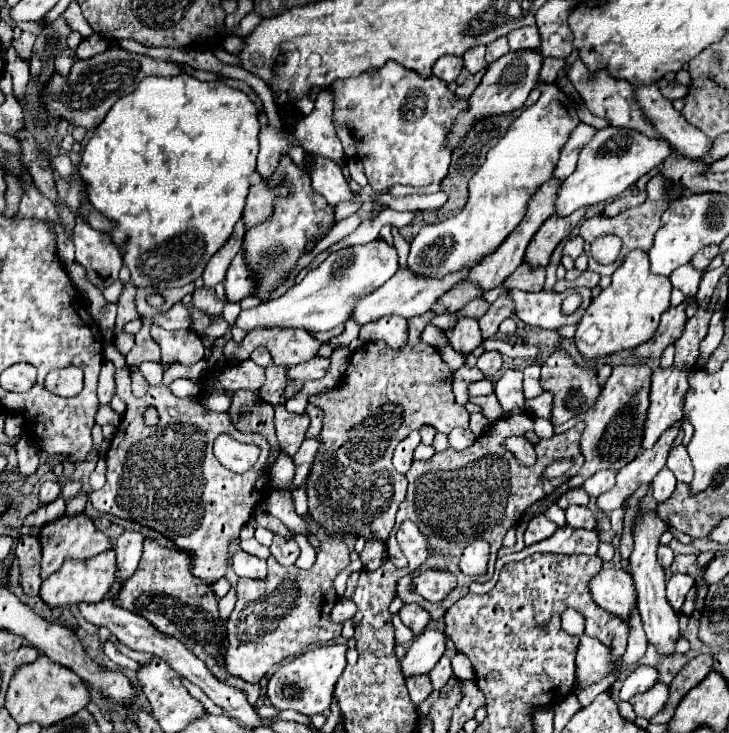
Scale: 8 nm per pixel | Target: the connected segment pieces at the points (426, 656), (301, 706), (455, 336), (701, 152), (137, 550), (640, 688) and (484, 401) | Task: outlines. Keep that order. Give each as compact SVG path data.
M426 628L420 636L416 636L406 656L400 660L400 670L404 678L430 674L430 670L444 654L444 642L446 642L444 632L434 628Z
M332 644L332 646L320 646L320 648L312 648L306 654L294 658L288 664L282 664L270 678L270 686L268 686L268 700L276 710L298 710L306 716L314 716L324 712L330 702L332 702L332 692L334 692L334 684L340 678L342 670L344 670L344 644Z
M474 318L458 320L458 324L454 326L454 330L450 334L450 346L456 352L460 352L462 356L468 356L480 344L482 344L482 336L480 336L478 322Z
M658 86L636 88L634 92L648 120L652 120L656 130L662 134L664 140L672 144L676 152L684 152L684 156L692 156L692 158L708 156L708 148L712 148L712 140L702 130L688 124L684 116L674 110L672 102L660 94Z
M126 530L116 546L114 546L114 552L116 552L116 566L118 566L118 572L116 572L116 584L108 590L108 594L104 596L106 600L114 600L116 594L120 592L122 584L136 572L136 566L138 566L138 560L142 556L142 542L144 542L144 536L138 534L138 532L132 532L132 530Z
M638 666L622 684L620 700L630 700L636 694L646 692L652 684L658 682L658 672L652 666Z
M494 393L483 397L471 397L470 402L482 408L482 414L492 423L502 417L502 407Z

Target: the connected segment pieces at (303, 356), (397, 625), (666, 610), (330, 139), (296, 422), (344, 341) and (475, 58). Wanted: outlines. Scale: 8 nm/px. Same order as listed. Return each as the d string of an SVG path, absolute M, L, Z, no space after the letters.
M300 328L250 330L240 344L228 340L224 346L224 354L228 360L246 360L258 346L264 346L270 352L274 364L296 366L314 358L320 344L322 342L318 342L306 330Z
M398 614L392 616L392 624L395 631L395 644L406 644L406 642L410 642L414 638L412 632L408 632L408 628L404 628L404 624L402 624Z
M654 512L642 514L640 524L636 524L636 540L634 540L634 552L630 556L632 564L632 578L636 584L638 592L638 610L644 622L644 632L646 638L656 650L664 656L674 654L674 644L680 638L680 628L678 628L678 614L666 600L666 582L664 582L664 568L660 568L660 562L656 560L656 550L658 550L658 538L660 534L668 530L668 524L664 524Z
M322 90L316 98L316 106L312 114L304 116L296 126L296 138L300 146L308 152L316 152L324 158L330 158L338 166L346 164L342 144L332 126L332 108L334 98L328 90Z
M284 406L274 408L274 426L276 426L276 438L280 442L280 450L286 456L294 456L296 450L300 448L300 444L304 442L304 432L308 430L310 418L286 412Z
M346 322L346 324L344 324L344 332L342 332L340 336L328 340L328 344L332 346L332 350L336 350L336 348L340 348L340 346L348 346L354 338L358 338L358 332L360 332L360 330L356 328L356 324Z
M484 46L470 48L470 50L464 54L464 68L466 68L470 74L476 74L476 72L488 68L488 62L484 60Z

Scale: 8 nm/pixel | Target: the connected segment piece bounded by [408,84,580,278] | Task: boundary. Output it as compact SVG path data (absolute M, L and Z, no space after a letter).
M540 84L538 88L542 92L540 100L534 106L522 110L522 114L518 116L518 120L514 120L508 134L488 152L486 162L472 176L470 198L466 202L464 210L460 210L458 214L444 218L440 222L426 224L418 232L418 236L410 244L408 264L414 264L414 270L410 268L410 272L414 272L416 276L422 276L422 278L444 278L446 274L460 272L464 268L472 268L472 266L480 264L486 256L496 252L496 248L508 238L508 234L522 222L524 212L526 212L526 202L540 188L540 184L544 184L552 178L556 158L560 156L560 148L566 144L572 130L580 124L574 104L556 84Z

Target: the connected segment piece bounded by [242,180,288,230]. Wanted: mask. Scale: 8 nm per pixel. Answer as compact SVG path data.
M262 180L260 182L254 182L250 186L250 192L248 192L248 200L246 200L246 206L244 206L244 212L242 212L242 220L244 220L244 228L252 228L256 224L262 224L266 222L272 214L274 214L274 198L278 196L284 196L288 194L288 188L286 184L278 184L274 188L268 188Z

